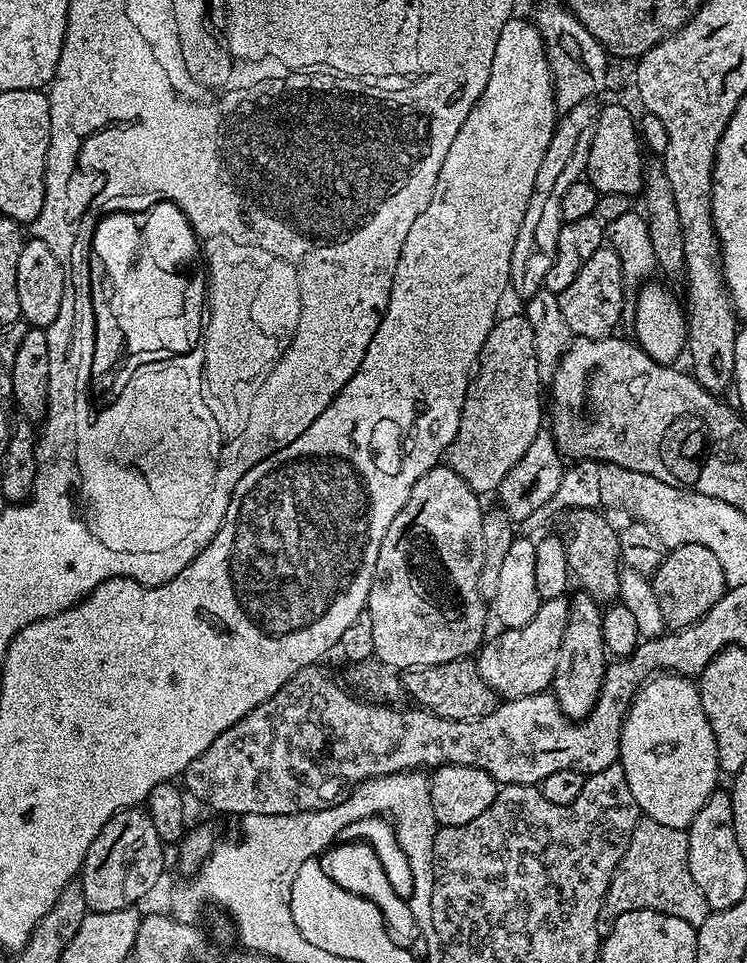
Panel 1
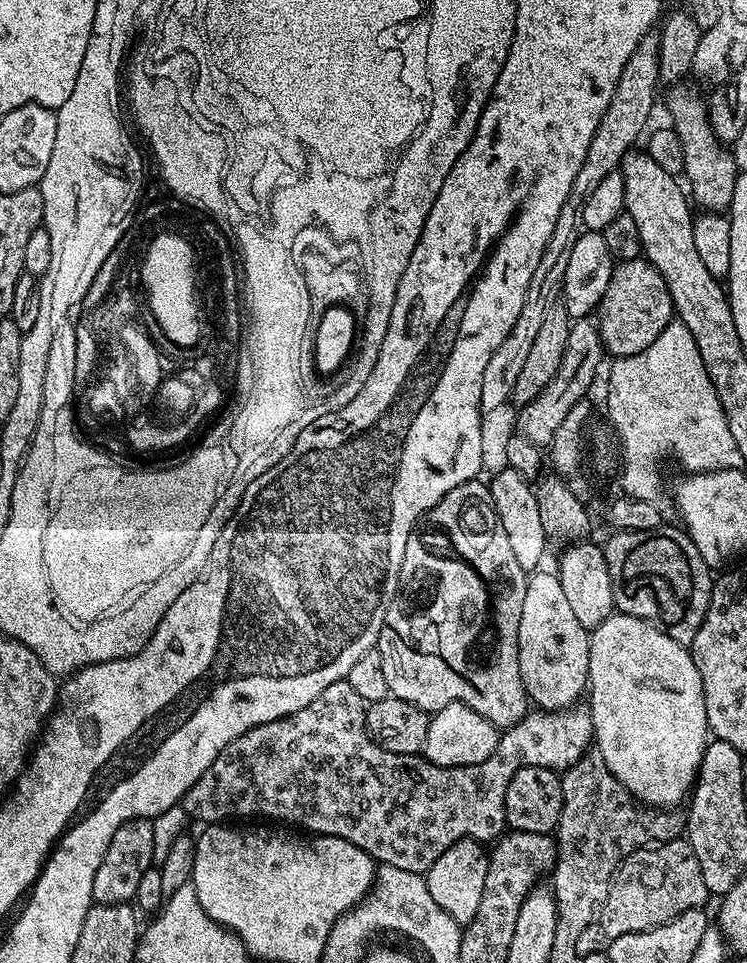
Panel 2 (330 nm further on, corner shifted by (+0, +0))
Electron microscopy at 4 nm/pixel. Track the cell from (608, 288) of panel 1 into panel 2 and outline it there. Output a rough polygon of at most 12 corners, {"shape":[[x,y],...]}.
{"shape":[[619,261],[600,300],[609,357],[638,354],[674,318],[653,264]]}

